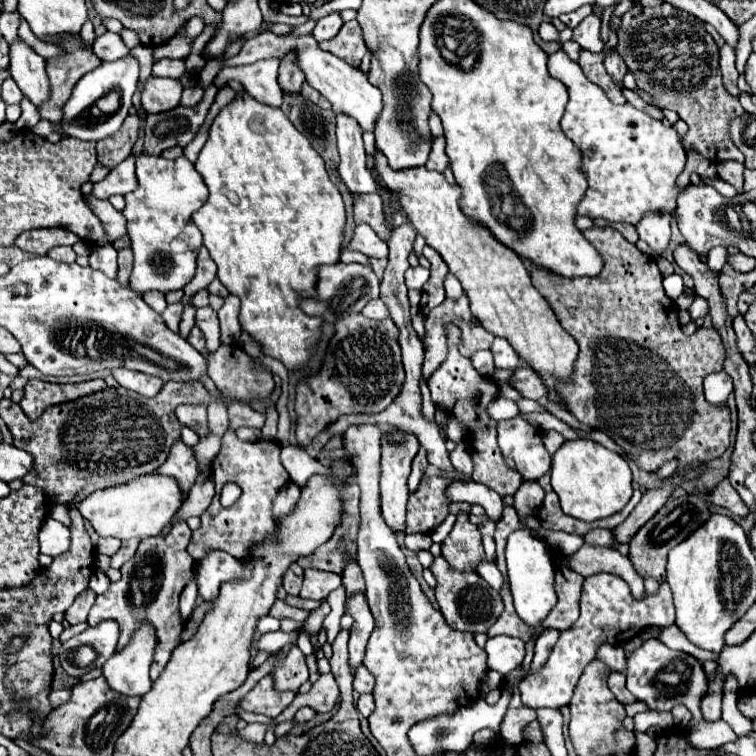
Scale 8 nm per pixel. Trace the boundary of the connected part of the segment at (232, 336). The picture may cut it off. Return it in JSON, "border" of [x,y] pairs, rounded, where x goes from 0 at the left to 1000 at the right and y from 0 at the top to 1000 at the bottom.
{"border":[[[302,390],[294,409],[291,409],[291,435],[294,435],[294,454],[312,454],[320,435],[317,435],[317,425],[315,425],[315,414],[317,414],[317,396],[312,390]]]}

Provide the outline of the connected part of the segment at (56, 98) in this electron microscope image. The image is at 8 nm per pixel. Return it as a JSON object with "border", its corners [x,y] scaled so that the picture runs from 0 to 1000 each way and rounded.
{"border":[[[85,44],[74,60],[85,67],[77,75],[61,81],[61,97],[66,104],[66,128],[50,142],[56,157],[79,160],[85,134],[90,134],[95,115],[116,94],[124,94],[132,86],[132,78],[124,73],[124,65],[108,57],[106,46]]]}

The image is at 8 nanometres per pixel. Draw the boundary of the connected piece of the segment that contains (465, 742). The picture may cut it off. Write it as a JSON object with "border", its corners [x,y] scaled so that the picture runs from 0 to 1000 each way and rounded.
{"border":[[[672,903],[656,933],[646,933],[640,925],[635,925],[635,927],[630,927],[630,933],[624,933],[624,935],[619,933],[619,938],[614,938],[614,935],[603,938],[603,943],[598,948],[577,948],[571,954],[556,954],[556,959],[548,959],[540,967],[545,988],[556,999],[566,999],[566,996],[577,996],[577,993],[614,993],[624,983],[624,972],[640,962],[653,967],[656,978],[661,978],[661,959],[669,946],[675,925],[677,925],[677,906]]]}

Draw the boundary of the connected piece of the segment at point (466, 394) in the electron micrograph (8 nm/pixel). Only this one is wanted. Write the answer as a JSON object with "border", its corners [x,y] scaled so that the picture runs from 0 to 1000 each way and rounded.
{"border":[[[590,430],[587,435],[590,435],[590,448],[593,448],[590,451],[593,454],[593,470],[590,470],[590,478],[566,501],[566,512],[571,517],[571,530],[574,530],[574,536],[585,538],[587,544],[595,544],[595,552],[608,557],[614,570],[622,573],[622,581],[624,581],[622,591],[630,589],[630,597],[624,599],[627,610],[630,610],[630,631],[624,631],[624,636],[646,642],[648,647],[653,647],[664,657],[677,655],[677,652],[683,652],[683,647],[688,644],[688,639],[693,634],[683,620],[675,620],[669,615],[669,607],[667,607],[667,602],[664,602],[664,597],[659,591],[659,583],[656,583],[656,562],[659,562],[659,557],[651,554],[646,549],[646,544],[643,544],[646,533],[653,530],[659,525],[659,520],[661,520],[659,509],[651,501],[635,496],[624,485],[624,478],[606,467],[606,451],[611,446],[608,435],[603,430]]]}

